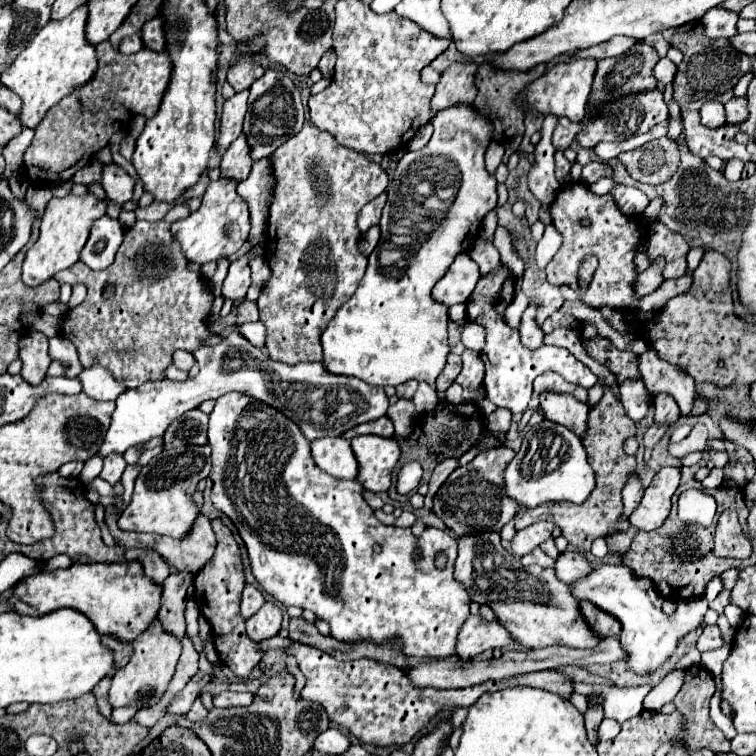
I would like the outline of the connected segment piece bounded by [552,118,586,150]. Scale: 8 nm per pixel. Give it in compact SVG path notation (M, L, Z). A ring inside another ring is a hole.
M560 118L556 130L554 130L554 136L552 136L552 144L556 150L566 150L574 140L576 140L576 134L580 132L580 126L584 126L586 120L582 122L572 122L572 120L564 120Z

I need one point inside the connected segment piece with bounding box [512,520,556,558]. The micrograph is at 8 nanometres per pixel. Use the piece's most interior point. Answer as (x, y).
(525, 541)

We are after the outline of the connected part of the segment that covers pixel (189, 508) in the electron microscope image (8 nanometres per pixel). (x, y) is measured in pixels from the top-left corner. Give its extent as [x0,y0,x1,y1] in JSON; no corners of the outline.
[118,446,210,538]

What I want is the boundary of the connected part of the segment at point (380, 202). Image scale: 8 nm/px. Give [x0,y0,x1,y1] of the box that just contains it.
[358,194,386,232]

